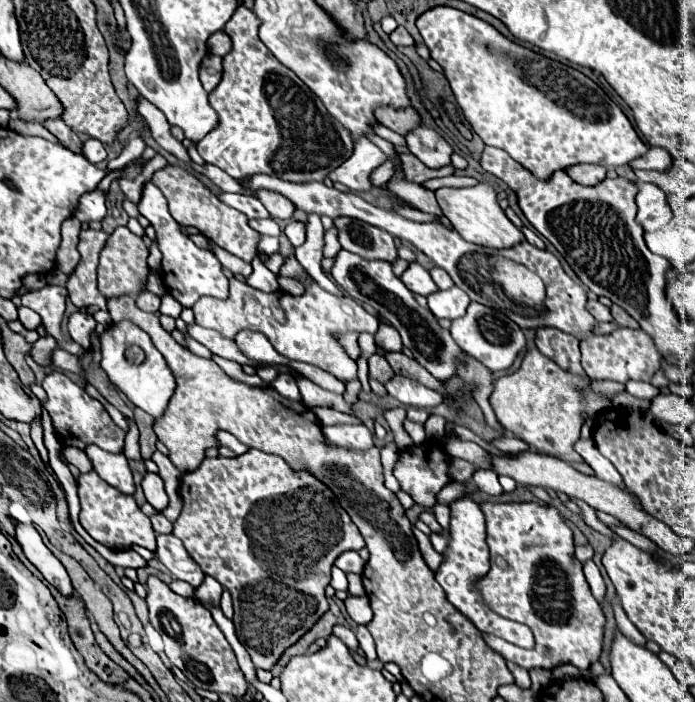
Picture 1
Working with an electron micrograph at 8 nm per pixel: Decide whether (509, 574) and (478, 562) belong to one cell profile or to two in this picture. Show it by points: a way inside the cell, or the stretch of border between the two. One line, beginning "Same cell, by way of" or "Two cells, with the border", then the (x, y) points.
Two cells, with the border (485, 524), (486, 543), (489, 547), (491, 559), (490, 570), (475, 582), (475, 588), (477, 588), (486, 607), (492, 610)

